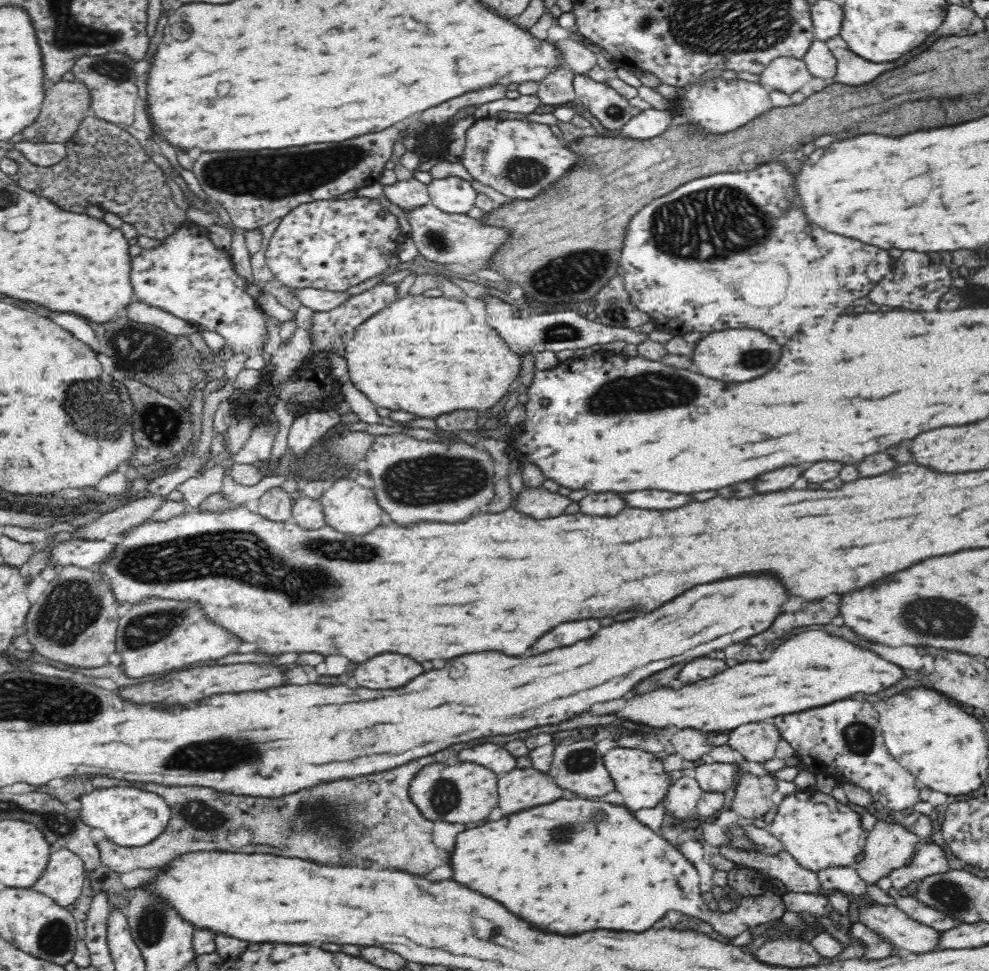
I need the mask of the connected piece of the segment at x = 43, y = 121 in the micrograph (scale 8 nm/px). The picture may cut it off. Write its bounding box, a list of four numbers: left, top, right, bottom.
[22,81,92,143]

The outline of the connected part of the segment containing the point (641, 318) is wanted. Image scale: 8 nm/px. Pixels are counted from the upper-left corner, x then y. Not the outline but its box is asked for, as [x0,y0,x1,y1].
[594,275,651,328]

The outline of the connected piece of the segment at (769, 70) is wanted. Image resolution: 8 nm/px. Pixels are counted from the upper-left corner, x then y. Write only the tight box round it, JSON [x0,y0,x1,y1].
[758,57,814,95]

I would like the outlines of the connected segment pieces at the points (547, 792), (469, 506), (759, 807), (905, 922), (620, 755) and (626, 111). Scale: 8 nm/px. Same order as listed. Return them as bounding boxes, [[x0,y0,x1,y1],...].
[[499,768,564,817],[364,434,496,528],[731,772,777,822],[858,904,940,953],[604,748,673,810],[574,73,632,130]]

